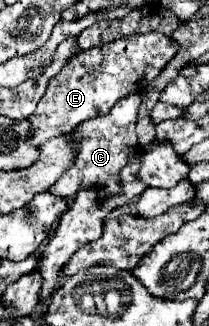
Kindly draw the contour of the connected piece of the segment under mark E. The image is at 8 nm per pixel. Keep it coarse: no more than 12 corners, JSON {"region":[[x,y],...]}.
{"region":[[131,34],[71,58],[29,116],[33,144],[141,92],[173,38]]}

